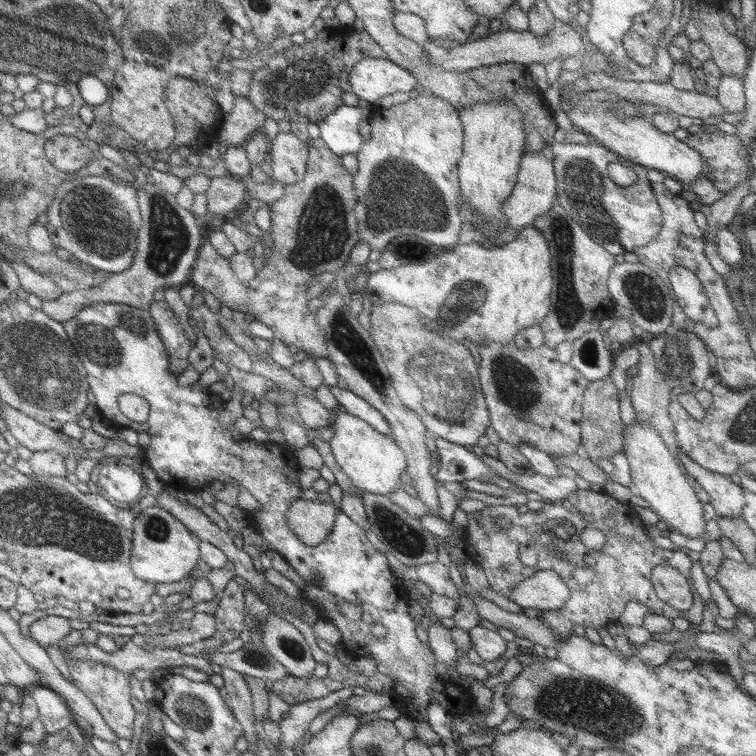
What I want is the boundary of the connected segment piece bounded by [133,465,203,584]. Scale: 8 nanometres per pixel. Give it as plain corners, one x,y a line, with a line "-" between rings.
147,465
144,469
141,468
141,474
146,480
148,492
158,502
157,506
142,512
135,523
135,549
133,556
135,573
140,578
156,584
180,582
184,578
189,578
190,573
200,564
200,560
203,560
201,552
202,542
175,514
159,506
159,496
161,496
165,485
159,479
157,473

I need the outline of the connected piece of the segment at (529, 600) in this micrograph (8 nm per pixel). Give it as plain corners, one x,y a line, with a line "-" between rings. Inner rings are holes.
552,569
536,571
517,585
512,586
508,598
529,613
560,611
568,600
568,585

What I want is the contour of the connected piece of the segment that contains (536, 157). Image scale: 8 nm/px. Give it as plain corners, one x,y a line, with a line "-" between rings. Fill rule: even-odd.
552,147
544,148
539,152
523,154
517,181
508,195
508,199
502,203
502,212
506,216
506,224
510,228
523,229
534,224
536,217
548,214
557,198
557,182
553,167

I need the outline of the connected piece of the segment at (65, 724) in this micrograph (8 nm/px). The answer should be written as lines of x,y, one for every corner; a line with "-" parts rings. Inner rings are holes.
38,686
23,692
31,694
34,698
39,707
39,716
42,718
42,722
46,722
46,728
50,734
56,734
76,723
72,708
68,706
64,696
58,694
56,690

